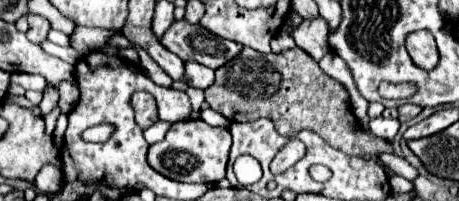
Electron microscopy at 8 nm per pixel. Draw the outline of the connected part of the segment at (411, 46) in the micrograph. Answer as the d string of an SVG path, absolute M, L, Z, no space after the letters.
M410 32L406 36L406 50L420 68L430 70L438 62L438 48L430 32Z

